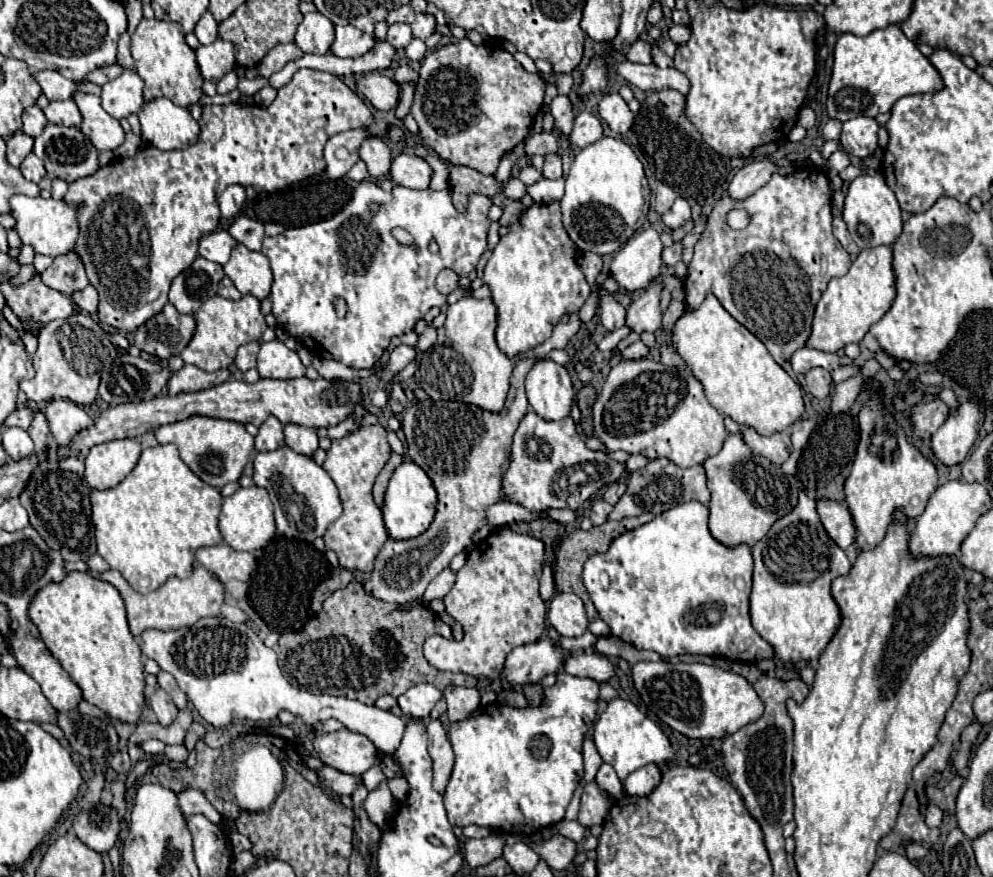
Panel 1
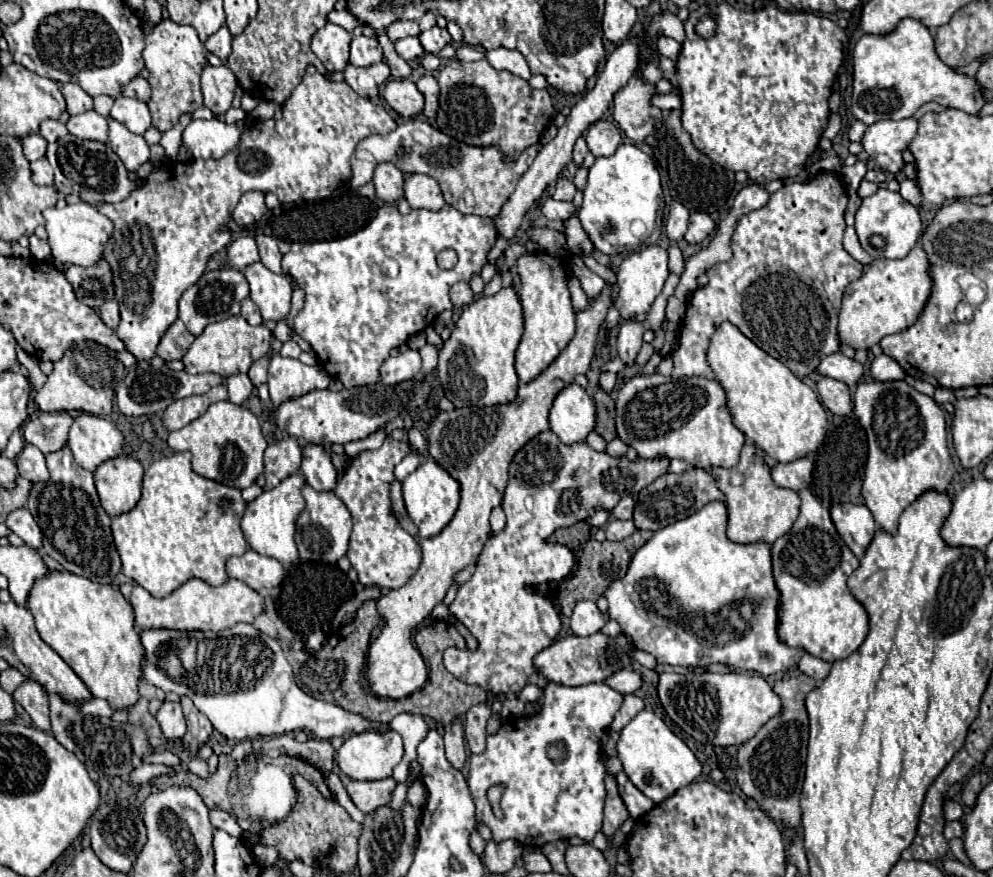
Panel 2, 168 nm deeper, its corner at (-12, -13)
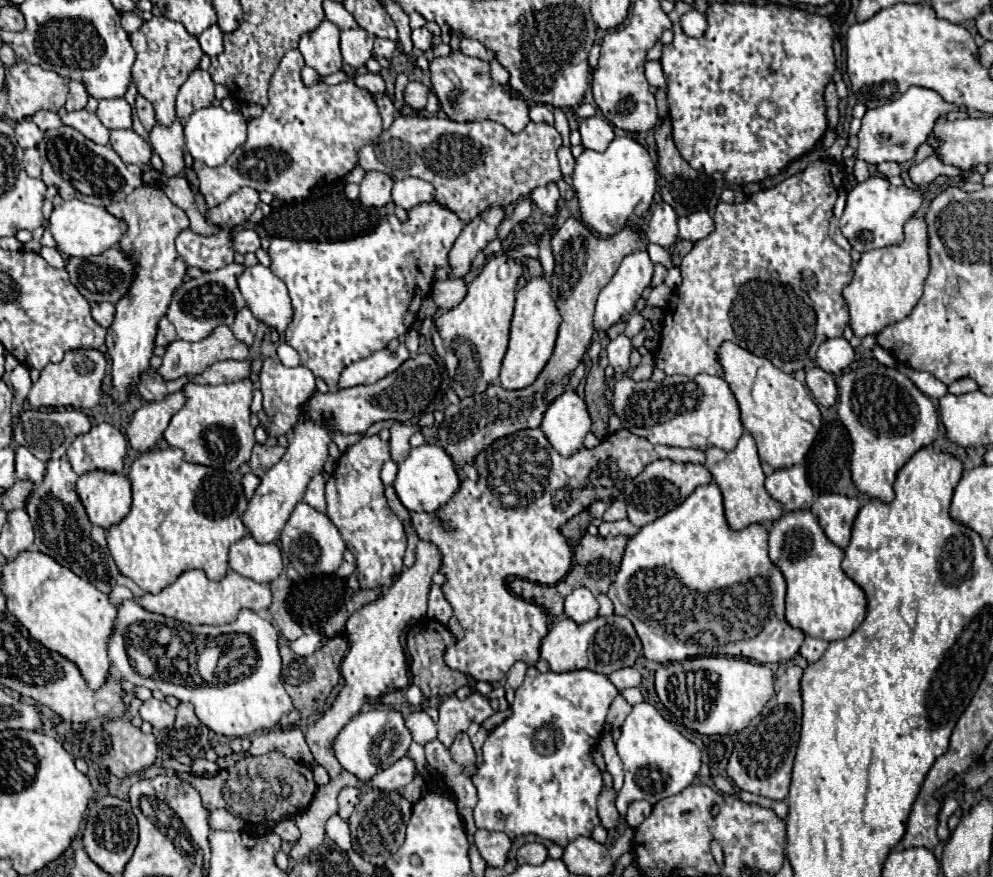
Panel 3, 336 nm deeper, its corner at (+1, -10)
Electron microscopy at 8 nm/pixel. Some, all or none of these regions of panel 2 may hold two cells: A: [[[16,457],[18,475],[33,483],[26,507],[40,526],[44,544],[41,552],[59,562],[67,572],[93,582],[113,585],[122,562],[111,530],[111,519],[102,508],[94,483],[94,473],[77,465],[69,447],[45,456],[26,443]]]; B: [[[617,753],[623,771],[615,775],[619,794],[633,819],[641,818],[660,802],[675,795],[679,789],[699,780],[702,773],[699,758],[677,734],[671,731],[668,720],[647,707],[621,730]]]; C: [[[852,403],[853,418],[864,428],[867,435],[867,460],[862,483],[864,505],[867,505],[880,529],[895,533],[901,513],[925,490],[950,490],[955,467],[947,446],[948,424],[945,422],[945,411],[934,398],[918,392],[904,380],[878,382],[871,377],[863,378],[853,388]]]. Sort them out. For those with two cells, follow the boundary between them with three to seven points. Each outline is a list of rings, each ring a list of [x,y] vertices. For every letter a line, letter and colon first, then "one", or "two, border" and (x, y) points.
A: two, border (46, 456), (45, 465), (49, 472), (48, 480), (34, 485)
B: two, border (624, 770), (628, 779), (656, 804)
C: one

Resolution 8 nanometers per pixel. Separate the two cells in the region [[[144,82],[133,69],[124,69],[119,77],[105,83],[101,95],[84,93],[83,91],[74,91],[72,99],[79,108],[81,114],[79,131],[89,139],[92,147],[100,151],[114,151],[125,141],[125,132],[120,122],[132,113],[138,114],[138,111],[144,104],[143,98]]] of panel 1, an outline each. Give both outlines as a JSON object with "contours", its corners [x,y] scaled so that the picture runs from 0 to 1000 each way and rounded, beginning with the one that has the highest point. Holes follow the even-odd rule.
{"contours":[[[[125,79],[120,88],[106,95],[102,105],[103,122],[121,138],[139,127],[145,119],[145,94],[134,79]]],[[[75,104],[74,116],[82,130],[80,149],[90,158],[93,168],[101,172],[115,172],[126,161],[126,151],[121,137],[110,131],[103,122],[101,108]]]]}

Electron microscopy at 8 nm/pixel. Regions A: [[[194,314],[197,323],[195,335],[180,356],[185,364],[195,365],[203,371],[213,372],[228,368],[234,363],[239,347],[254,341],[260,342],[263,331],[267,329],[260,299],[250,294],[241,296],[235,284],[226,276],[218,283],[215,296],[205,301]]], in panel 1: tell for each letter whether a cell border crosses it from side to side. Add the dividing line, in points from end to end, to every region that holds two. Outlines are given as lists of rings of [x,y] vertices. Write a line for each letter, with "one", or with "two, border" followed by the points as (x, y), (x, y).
A: two, border (215, 294), (227, 298), (241, 298)

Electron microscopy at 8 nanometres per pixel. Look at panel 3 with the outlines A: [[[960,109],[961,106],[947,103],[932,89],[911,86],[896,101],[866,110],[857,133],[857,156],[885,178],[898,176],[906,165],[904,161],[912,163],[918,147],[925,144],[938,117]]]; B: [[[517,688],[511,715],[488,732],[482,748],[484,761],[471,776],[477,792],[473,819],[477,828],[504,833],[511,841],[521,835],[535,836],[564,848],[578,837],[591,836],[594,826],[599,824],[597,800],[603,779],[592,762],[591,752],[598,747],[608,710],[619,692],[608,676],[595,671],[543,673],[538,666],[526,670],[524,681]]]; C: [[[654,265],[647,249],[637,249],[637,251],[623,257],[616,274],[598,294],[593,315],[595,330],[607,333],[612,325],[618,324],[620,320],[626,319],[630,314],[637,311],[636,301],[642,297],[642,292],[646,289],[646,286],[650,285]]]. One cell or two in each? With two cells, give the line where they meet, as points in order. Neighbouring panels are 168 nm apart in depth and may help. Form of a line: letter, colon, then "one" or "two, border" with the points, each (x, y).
A: two, border (903, 166), (893, 160), (885, 160), (874, 168)
B: one
C: one

